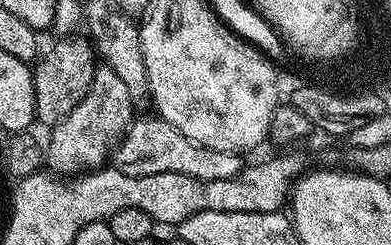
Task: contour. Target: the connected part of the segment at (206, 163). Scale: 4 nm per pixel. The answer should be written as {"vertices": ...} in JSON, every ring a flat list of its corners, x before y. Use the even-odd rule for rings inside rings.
{"vertices":[[156,114,138,115,129,125,120,144,111,153,112,167,123,170,123,174,132,176,150,176,151,174,187,174,191,178,214,180,215,178,235,178,243,167,242,157,227,150,211,150,202,144,196,144,187,134,179,134,171,122,162,120]]}

